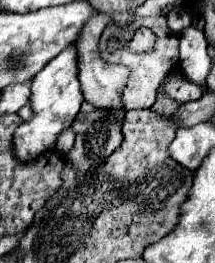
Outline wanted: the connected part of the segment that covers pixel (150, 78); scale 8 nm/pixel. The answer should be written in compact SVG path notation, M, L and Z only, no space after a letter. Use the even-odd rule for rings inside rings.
M165 16L137 18L137 20L129 22L129 24L125 26L125 30L123 30L123 34L127 34L125 38L129 40L131 34L133 34L139 26L151 28L151 30L155 32L155 36L157 36L155 50L153 50L151 54L131 54L131 52L123 50L123 48L117 50L117 52L113 52L113 54L109 54L109 52L107 52L107 42L109 42L109 38L111 38L111 36L119 36L119 34L117 34L117 28L119 28L117 24L107 24L107 28L103 30L101 40L99 40L99 52L101 52L101 58L103 58L105 62L109 62L109 64L125 64L125 66L129 66L129 70L131 70L131 74L129 74L129 84L127 84L127 88L125 88L125 92L123 92L123 102L125 102L125 108L127 108L127 110L151 108L153 102L155 102L157 88L159 88L161 80L173 70L173 66L177 64L177 58L179 58L179 48L177 48L177 46L179 46L179 40L177 40L177 36L167 28L167 18L165 18Z

